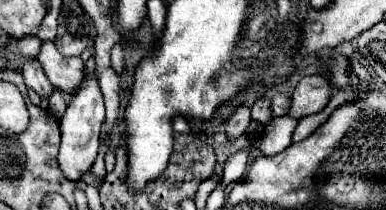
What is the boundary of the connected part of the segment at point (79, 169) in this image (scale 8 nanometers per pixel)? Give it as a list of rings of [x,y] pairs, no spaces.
[[[87,75],[77,91],[73,93],[65,115],[61,117],[61,149],[57,155],[59,161],[59,169],[63,171],[63,175],[71,181],[81,179],[81,175],[85,171],[89,171],[89,167],[93,165],[97,151],[99,151],[99,135],[101,135],[101,125],[105,121],[105,105],[103,105],[103,93],[99,87],[99,79],[97,75]]]

